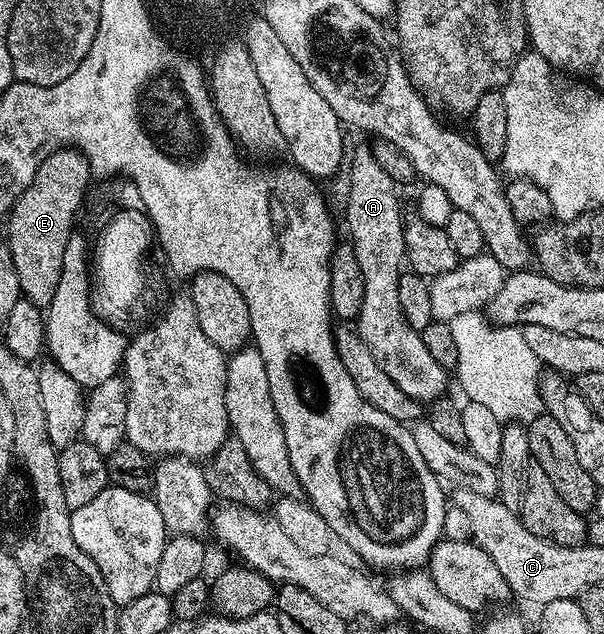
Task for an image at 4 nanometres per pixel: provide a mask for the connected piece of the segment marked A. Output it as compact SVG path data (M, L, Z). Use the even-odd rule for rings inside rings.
M361 145L348 158L347 182L351 195L343 207L345 225L349 228L348 240L359 259L363 271L363 307L355 322L355 330L367 345L375 363L403 391L422 403L432 403L446 392L451 383L450 370L435 363L427 352L420 332L407 323L403 309L399 307L399 279L405 259L405 221L401 217L399 185L379 165L372 148Z

